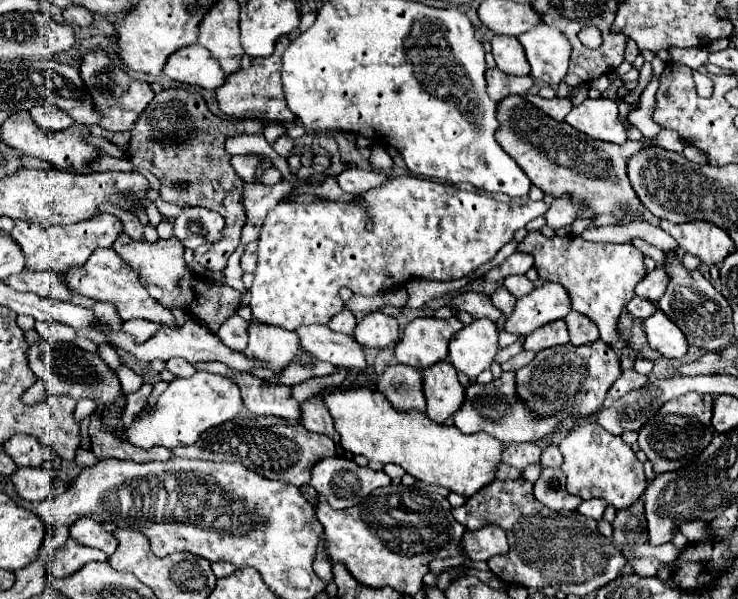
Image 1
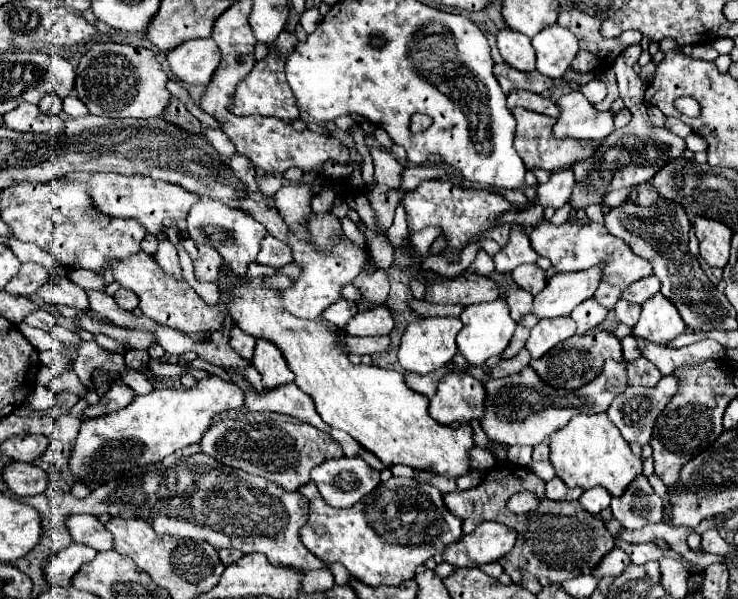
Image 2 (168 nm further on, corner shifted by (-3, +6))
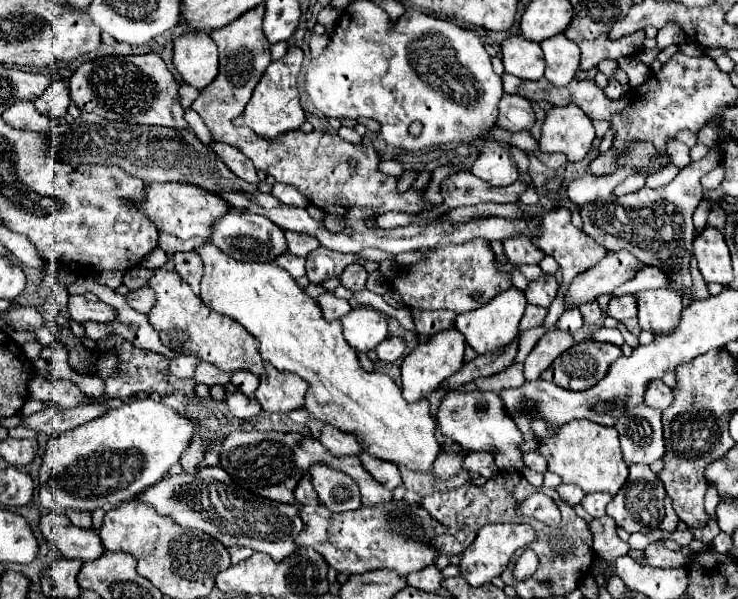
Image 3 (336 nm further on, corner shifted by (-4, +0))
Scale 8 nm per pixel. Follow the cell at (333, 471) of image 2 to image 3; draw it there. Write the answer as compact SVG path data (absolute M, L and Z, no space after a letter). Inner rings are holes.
M314 465L310 475L320 501L330 511L342 513L342 511L358 509L362 505L360 487L350 475L336 471L328 465Z

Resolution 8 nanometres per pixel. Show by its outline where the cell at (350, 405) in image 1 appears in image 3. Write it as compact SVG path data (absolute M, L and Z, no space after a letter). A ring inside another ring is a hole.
M212 243L196 249L204 261L204 277L202 277L202 301L206 307L214 309L216 313L230 315L238 321L258 343L260 355L264 361L270 361L278 371L294 373L308 383L306 411L316 419L330 423L332 427L354 433L356 439L364 445L364 451L376 459L390 461L412 471L432 471L432 465L442 451L438 443L438 427L430 417L430 403L426 399L418 399L414 403L406 401L402 389L384 373L364 371L356 351L344 341L342 325L338 321L324 321L320 307L312 301L304 291L296 285L296 281L288 275L288 271L272 265L272 263L242 263L226 253L220 253Z

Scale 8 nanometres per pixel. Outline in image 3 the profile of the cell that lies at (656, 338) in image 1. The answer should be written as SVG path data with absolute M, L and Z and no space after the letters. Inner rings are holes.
M654 289L638 293L638 323L642 331L654 335L670 335L680 323L680 313L684 305L676 291Z

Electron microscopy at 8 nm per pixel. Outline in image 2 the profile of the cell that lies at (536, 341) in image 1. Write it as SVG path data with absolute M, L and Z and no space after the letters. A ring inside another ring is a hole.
M559 317L559 319L541 319L533 329L531 337L527 339L527 351L531 353L531 359L543 357L549 349L553 349L557 343L565 341L567 337L575 335L577 327L571 317Z

